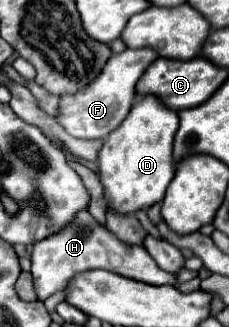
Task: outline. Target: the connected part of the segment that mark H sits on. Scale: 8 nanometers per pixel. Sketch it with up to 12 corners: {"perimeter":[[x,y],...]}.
{"perimeter":[[80,210],[30,260],[38,300],[76,274],[108,270],[174,284],[144,246]]}

